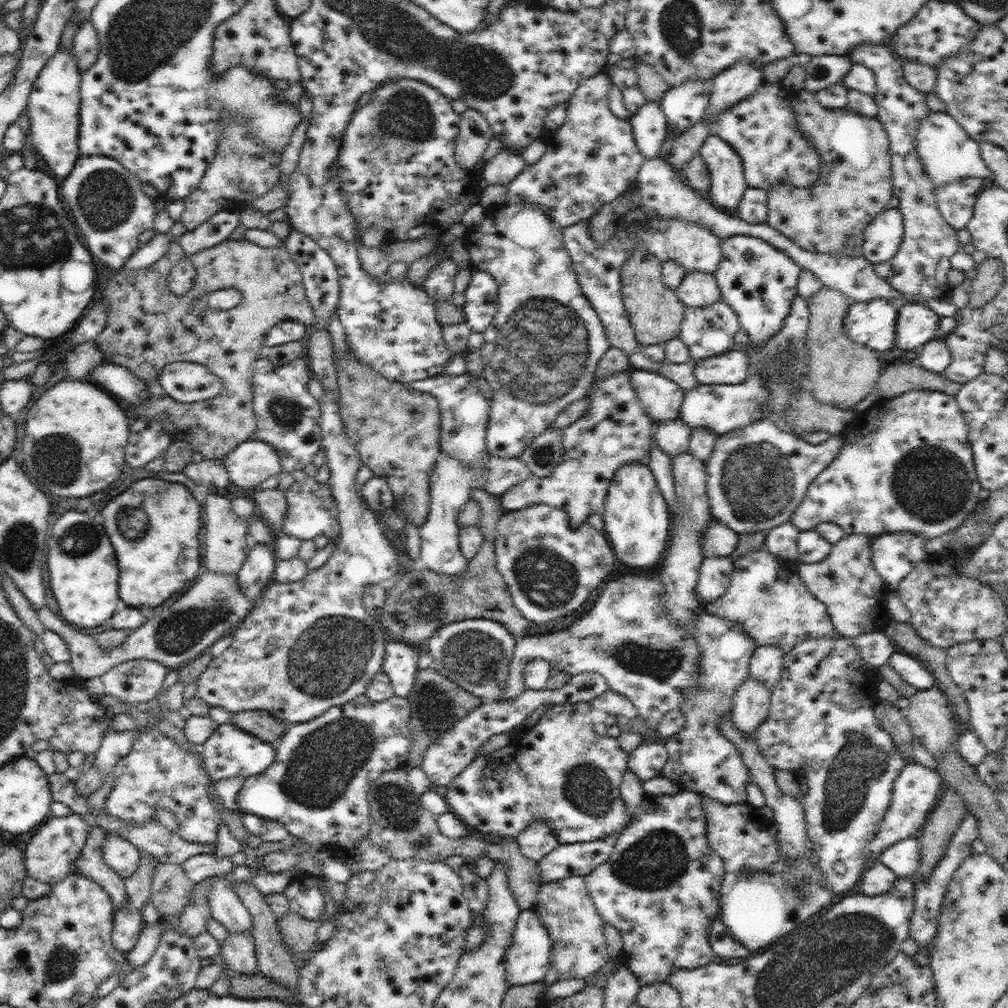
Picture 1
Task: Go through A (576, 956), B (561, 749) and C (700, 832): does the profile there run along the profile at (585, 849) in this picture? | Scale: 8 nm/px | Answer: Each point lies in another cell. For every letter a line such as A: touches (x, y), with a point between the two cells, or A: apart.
A: touches (563, 878)
B: touches (588, 841)
C: touches (607, 858)

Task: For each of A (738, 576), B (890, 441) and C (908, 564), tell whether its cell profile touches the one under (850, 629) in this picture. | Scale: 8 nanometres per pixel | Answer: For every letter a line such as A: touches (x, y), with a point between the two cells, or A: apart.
A: touches (817, 599)
B: touches (860, 533)
C: touches (876, 569)

